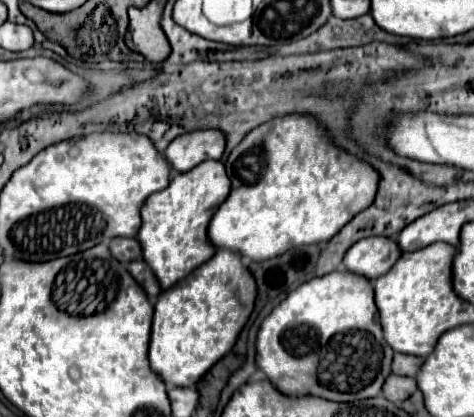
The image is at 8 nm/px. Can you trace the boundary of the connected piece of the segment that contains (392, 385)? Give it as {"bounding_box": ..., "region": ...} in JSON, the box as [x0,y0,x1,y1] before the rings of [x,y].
{"bounding_box":[383,375,417,401],"region":[[[391,375],[389,381],[385,381],[383,385],[383,395],[389,397],[389,401],[405,401],[415,391],[417,391],[417,381],[413,377]]]}

